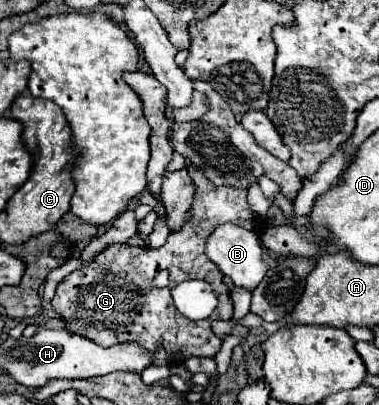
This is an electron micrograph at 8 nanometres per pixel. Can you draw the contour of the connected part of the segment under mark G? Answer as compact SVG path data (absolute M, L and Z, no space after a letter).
M190 167L188 173L196 183L196 197L194 197L194 203L190 207L192 215L186 219L186 223L180 229L176 229L168 235L168 241L160 249L132 247L132 245L110 245L108 249L104 249L96 257L96 267L86 267L86 269L74 271L74 273L66 275L64 281L56 287L52 307L54 307L56 313L60 313L60 319L66 323L68 333L88 337L90 341L94 341L100 347L112 347L116 343L138 343L140 347L144 347L150 353L156 353L162 347L168 353L170 361L176 363L176 365L184 365L182 361L186 361L190 357L214 357L220 351L222 339L218 339L212 333L210 323L208 323L208 329L204 329L196 321L190 321L188 317L178 313L176 307L174 307L170 291L162 291L162 289L154 287L154 277L162 269L168 269L170 271L170 287L176 287L178 283L182 283L186 279L204 279L206 283L212 285L214 293L218 297L218 307L214 309L214 313L210 315L208 321L214 321L214 319L228 321L228 319L232 319L232 299L230 299L228 287L222 283L224 275L204 255L204 245L206 245L206 237L212 233L212 229L218 223L230 221L230 217L250 217L250 227L252 227L252 213L250 213L248 203L246 203L246 191L230 189L230 187L214 189L214 185L210 185L210 181L206 181L206 177L200 169Z

